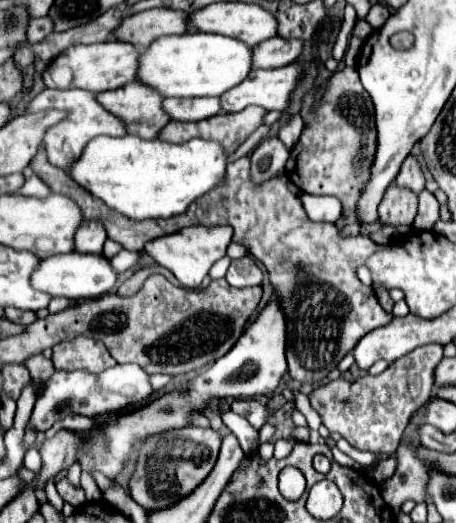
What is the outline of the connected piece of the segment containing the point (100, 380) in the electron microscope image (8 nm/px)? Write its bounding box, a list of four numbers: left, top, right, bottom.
[22,365,152,451]

